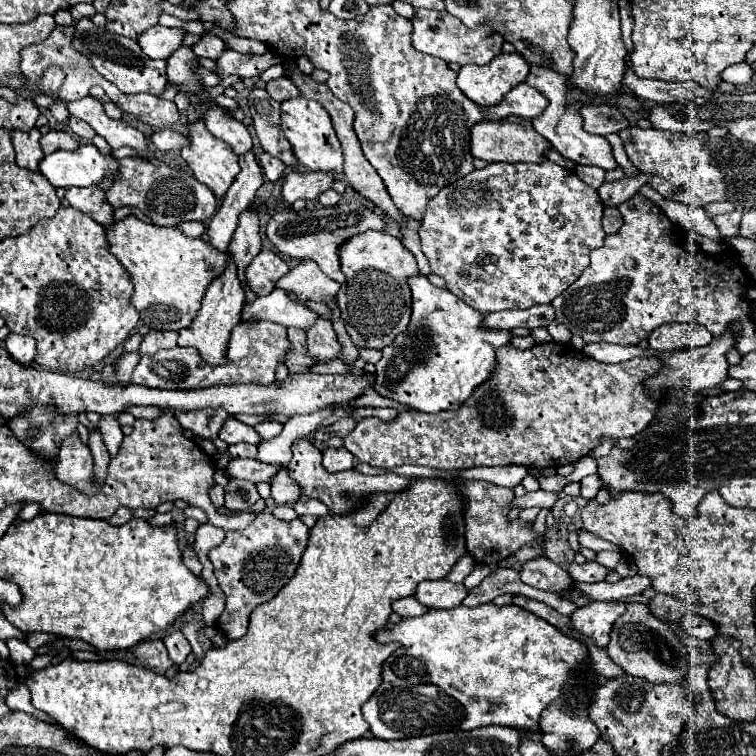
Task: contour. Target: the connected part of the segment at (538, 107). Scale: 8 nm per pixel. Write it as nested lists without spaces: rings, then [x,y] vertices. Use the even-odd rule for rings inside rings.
[[[520,84],[512,88],[500,104],[486,108],[486,120],[500,120],[506,116],[518,116],[526,120],[534,120],[540,116],[548,106],[548,100],[538,92],[532,90],[528,84]]]

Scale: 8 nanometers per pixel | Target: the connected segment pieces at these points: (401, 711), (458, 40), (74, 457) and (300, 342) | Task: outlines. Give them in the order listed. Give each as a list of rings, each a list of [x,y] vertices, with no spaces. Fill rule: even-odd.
[[[484,604],[478,608],[466,608],[466,606],[458,606],[458,608],[450,608],[450,610],[442,610],[442,608],[430,608],[426,614],[418,616],[418,618],[402,618],[402,622],[398,626],[390,626],[384,628],[376,634],[378,642],[400,642],[402,648],[396,650],[392,654],[392,658],[388,658],[388,662],[384,662],[384,680],[380,684],[380,690],[376,690],[376,694],[372,694],[372,698],[362,706],[362,714],[364,720],[370,724],[370,732],[376,738],[382,740],[400,740],[400,738],[410,738],[410,736],[424,736],[424,734],[438,734],[438,732],[448,732],[448,730],[474,730],[480,726],[510,726],[510,728],[518,728],[518,730],[538,730],[540,728],[540,714],[542,710],[546,710],[552,702],[556,702],[558,698],[562,698],[562,690],[568,686],[568,682],[572,684],[574,676],[584,676],[584,670],[592,670],[592,660],[588,654],[588,648],[584,642],[574,640],[566,634],[562,634],[558,628],[554,628],[550,622],[542,620],[540,616],[510,604],[510,606],[496,606],[496,604]]]
[[[416,10],[416,18],[412,20],[414,26],[414,34],[412,34],[412,44],[430,56],[442,58],[444,62],[456,62],[460,66],[466,64],[488,64],[494,56],[498,56],[502,52],[502,44],[504,38],[500,38],[500,34],[488,30],[488,26],[478,26],[478,28],[468,28],[464,26],[458,18],[454,18],[452,14],[444,12],[432,12],[432,10]]]
[[[74,432],[68,438],[64,438],[60,452],[58,452],[58,468],[56,476],[66,480],[68,484],[78,486],[78,490],[84,490],[84,494],[92,494],[92,452],[90,448],[82,442],[80,434]]]
[[[292,330],[292,332],[288,332],[288,340],[290,340],[290,350],[286,354],[286,366],[288,366],[290,374],[308,372],[308,368],[314,362],[312,362],[312,358],[308,358],[308,352],[306,352],[306,332]]]

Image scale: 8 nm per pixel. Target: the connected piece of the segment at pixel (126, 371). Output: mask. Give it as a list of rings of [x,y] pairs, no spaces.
[[[128,352],[128,354],[120,356],[118,366],[116,366],[116,368],[118,368],[118,370],[116,370],[116,378],[118,378],[118,382],[128,382],[128,380],[130,380],[130,374],[132,374],[132,370],[136,368],[138,360],[140,360],[138,352]]]

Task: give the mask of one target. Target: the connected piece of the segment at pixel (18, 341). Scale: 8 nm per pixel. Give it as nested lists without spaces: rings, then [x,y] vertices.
[[[8,334],[6,342],[4,342],[6,350],[10,352],[10,356],[20,362],[20,364],[32,364],[34,356],[36,356],[36,346],[34,340],[28,336],[20,336],[20,334]]]

